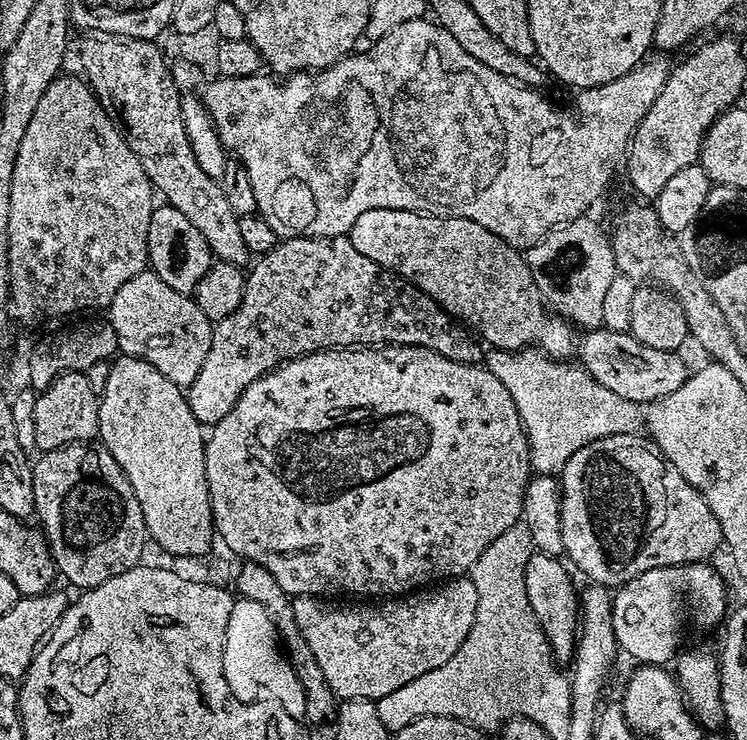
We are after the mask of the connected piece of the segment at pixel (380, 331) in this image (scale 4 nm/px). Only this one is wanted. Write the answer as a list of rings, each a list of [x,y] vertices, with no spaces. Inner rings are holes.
[[[299,236],[293,240],[281,239],[279,243],[256,265],[251,265],[252,272],[250,268],[238,310],[213,327],[210,354],[198,378],[186,389],[190,410],[202,426],[222,422],[252,382],[267,372],[275,372],[285,360],[323,352],[325,348],[405,344],[429,348],[463,364],[480,364],[485,359],[481,341],[465,325],[449,316],[415,284],[378,266],[378,262],[370,262],[366,254],[358,254],[347,236]]]

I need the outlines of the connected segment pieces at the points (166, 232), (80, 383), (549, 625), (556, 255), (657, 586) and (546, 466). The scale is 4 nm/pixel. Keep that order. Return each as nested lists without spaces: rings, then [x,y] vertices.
[[[160,202],[153,207],[148,227],[148,262],[151,271],[156,273],[170,290],[178,290],[185,294],[195,293],[196,287],[210,271],[214,257],[206,238],[202,238],[202,230],[194,227],[194,222],[174,210],[167,202]]]
[[[84,372],[62,373],[47,389],[37,395],[34,402],[34,438],[36,439],[36,448],[41,453],[53,452],[56,448],[64,448],[67,444],[92,442],[97,439],[100,430],[98,422],[100,401],[97,389],[92,389],[92,384],[87,378],[88,376]]]
[[[533,554],[524,567],[526,578],[526,598],[530,602],[533,614],[552,647],[557,661],[571,661],[576,651],[578,635],[578,588],[572,585],[566,569],[560,565],[561,561],[554,556]]]
[[[588,219],[572,220],[569,224],[563,224],[561,228],[554,229],[549,236],[527,249],[526,259],[530,266],[530,274],[534,274],[534,282],[542,294],[545,305],[555,315],[564,317],[565,320],[581,329],[595,330],[603,325],[602,306],[606,299],[606,292],[610,287],[610,282],[614,282],[618,273],[609,233],[603,232],[594,221]]]
[[[711,563],[703,564],[671,564],[665,568],[646,570],[638,574],[638,578],[626,582],[615,589],[612,597],[612,625],[616,642],[621,653],[633,656],[637,665],[667,665],[677,659],[681,651],[680,635],[684,632],[684,623],[692,619],[700,628],[712,628],[721,623],[730,611],[728,604],[728,588],[724,580],[712,569]]]
[[[492,350],[487,353],[486,366],[510,390],[514,398],[514,406],[518,406],[518,414],[524,423],[528,435],[528,449],[532,452],[533,473],[550,476],[559,473],[578,450],[590,446],[595,440],[618,434],[630,435],[639,433],[646,424],[646,412],[643,407],[626,398],[618,398],[614,390],[606,390],[585,368],[572,362],[553,360],[539,350],[521,350],[518,352],[501,352]]]

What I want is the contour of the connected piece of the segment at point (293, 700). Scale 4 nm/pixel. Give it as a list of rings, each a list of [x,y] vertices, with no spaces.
[[[237,597],[231,606],[230,620],[226,628],[226,642],[223,644],[223,673],[232,697],[237,703],[277,703],[283,706],[291,717],[305,719],[306,696],[305,688],[298,682],[293,666],[284,655],[279,632],[264,606],[253,599]]]

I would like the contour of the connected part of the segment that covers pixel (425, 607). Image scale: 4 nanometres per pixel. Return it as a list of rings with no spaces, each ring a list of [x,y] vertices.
[[[453,578],[427,590],[417,590],[383,602],[356,602],[353,608],[347,608],[344,604],[347,603],[332,598],[297,596],[292,602],[294,622],[298,622],[298,630],[302,630],[302,638],[306,638],[334,695],[340,700],[362,698],[378,701],[406,685],[406,682],[414,682],[414,678],[422,678],[422,674],[454,658],[476,621],[478,590],[474,590],[474,582],[470,578]]]

